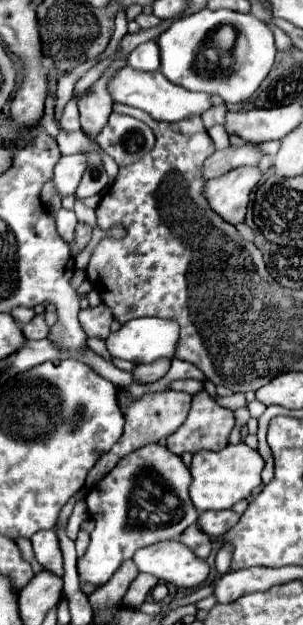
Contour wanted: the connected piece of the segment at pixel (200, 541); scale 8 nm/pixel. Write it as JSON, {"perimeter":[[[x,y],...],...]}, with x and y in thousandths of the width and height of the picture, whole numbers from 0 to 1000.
{"perimeter":[[[627,840],[601,856],[594,856],[594,866],[607,872],[620,872],[660,894],[680,894],[693,888],[693,859],[660,850],[653,840]]]}

